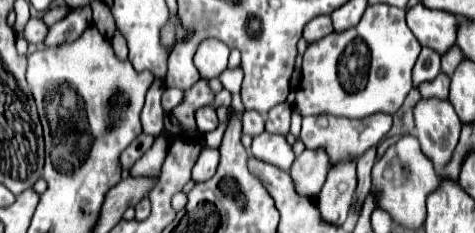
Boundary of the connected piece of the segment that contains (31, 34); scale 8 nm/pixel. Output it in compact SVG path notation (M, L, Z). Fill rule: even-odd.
M37 16L37 18L31 18L31 20L29 20L29 24L25 26L23 36L25 36L27 42L37 44L37 46L43 46L47 32L49 32L49 26L43 24L43 18L41 18L41 16Z

